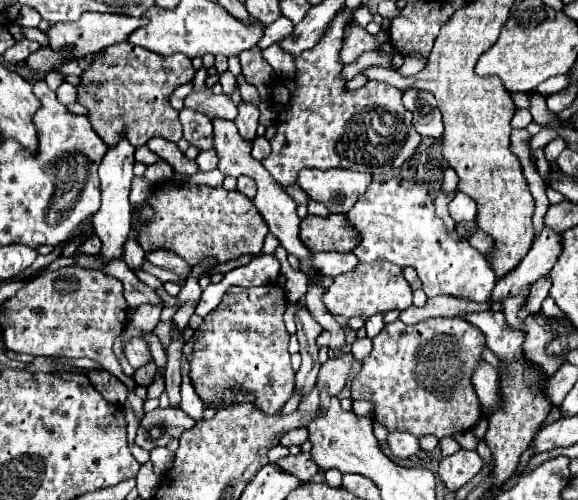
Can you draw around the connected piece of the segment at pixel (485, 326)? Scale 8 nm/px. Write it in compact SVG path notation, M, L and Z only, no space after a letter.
M481 311L481 313L463 313L459 315L485 335L487 347L499 357L507 361L523 361L521 345L523 345L523 335L521 331L509 329L505 323L503 313L499 311Z

